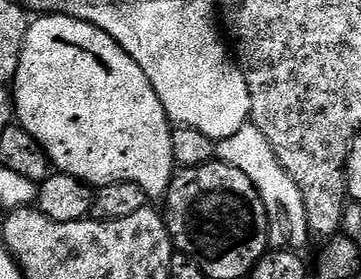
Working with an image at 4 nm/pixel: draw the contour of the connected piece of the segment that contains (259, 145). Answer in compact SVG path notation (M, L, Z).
M249 124L238 128L234 136L219 139L216 142L216 158L230 164L230 168L238 168L238 172L246 172L246 176L250 176L250 184L258 188L262 196L262 204L266 204L268 213L269 243L278 250L303 251L303 246L310 242L310 235L302 192L298 192L298 184L290 180L286 168L282 168L278 156L274 156L274 148L270 148L270 140L266 140L266 136L259 128Z

